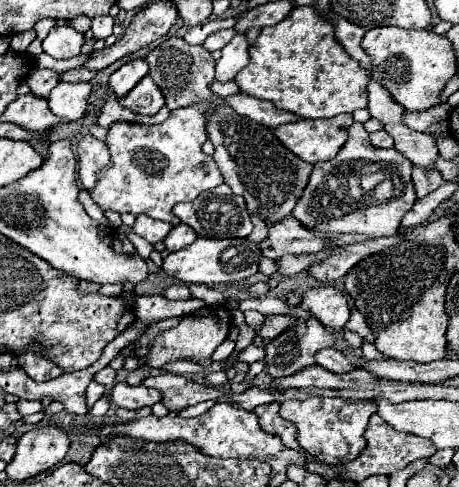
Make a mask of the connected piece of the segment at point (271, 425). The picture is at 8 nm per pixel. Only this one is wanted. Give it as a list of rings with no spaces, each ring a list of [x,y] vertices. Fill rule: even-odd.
[[[272,402],[254,408],[254,414],[258,416],[258,422],[264,432],[280,436],[282,442],[288,444],[288,448],[298,448],[298,442],[294,440],[294,426],[288,420],[282,420],[278,410],[280,410],[280,402]]]

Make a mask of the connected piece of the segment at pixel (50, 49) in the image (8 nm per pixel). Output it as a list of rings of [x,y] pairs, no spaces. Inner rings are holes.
[[[54,26],[46,40],[42,42],[44,52],[52,58],[72,58],[80,54],[82,44],[86,42],[84,34],[70,26]]]

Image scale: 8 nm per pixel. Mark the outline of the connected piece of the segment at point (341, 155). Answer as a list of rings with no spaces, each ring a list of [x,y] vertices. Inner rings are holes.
[[[354,122],[350,126],[350,138],[344,144],[344,148],[340,148],[340,152],[332,160],[314,164],[308,186],[302,192],[298,204],[294,206],[292,216],[304,228],[310,228],[316,234],[316,238],[326,238],[328,234],[364,234],[370,238],[394,236],[400,228],[404,214],[416,202],[416,192],[410,178],[412,162],[408,158],[400,160],[388,160],[388,158],[400,158],[400,154],[394,148],[382,152],[374,148],[370,144],[368,132],[364,130],[364,124]],[[384,168],[390,170],[388,178],[392,178],[394,184],[392,196],[388,196],[384,202],[374,202],[372,198],[364,196],[358,172],[376,172]]]

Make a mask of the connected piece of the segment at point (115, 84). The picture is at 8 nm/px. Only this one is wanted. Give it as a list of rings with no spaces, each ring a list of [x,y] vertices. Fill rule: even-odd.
[[[140,58],[124,64],[120,70],[116,70],[112,76],[110,76],[110,90],[118,96],[118,98],[124,98],[144,76],[148,74],[148,64]]]

